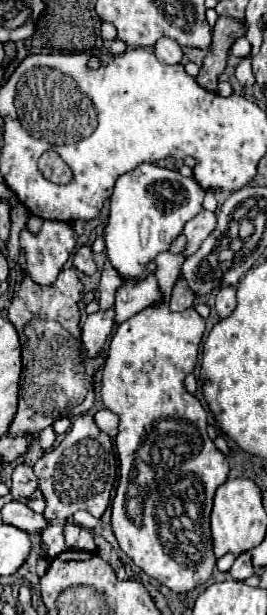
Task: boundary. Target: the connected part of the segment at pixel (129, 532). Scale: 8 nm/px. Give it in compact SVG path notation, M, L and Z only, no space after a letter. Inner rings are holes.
M202 209L202 211L200 211L194 219L190 219L190 221L186 223L186 227L184 227L184 235L188 237L186 253L184 253L182 257L174 257L172 253L160 253L160 255L156 257L158 269L156 269L154 275L156 275L156 279L158 279L158 289L160 289L160 293L162 293L162 301L156 303L156 305L152 305L152 307L142 309L140 313L136 313L136 315L130 317L128 321L120 323L120 329L114 333L112 343L110 343L110 349L108 349L108 357L106 357L106 363L104 363L104 375L102 375L102 389L100 389L100 397L102 397L104 405L106 405L112 413L116 413L116 415L120 417L118 435L114 437L116 449L118 449L118 461L120 461L120 481L118 481L118 487L116 487L116 495L114 495L114 499L112 499L112 519L110 519L112 531L114 531L114 535L116 535L116 539L118 539L120 549L122 549L122 551L124 551L124 553L126 553L144 573L148 573L150 577L158 579L162 585L170 587L170 589L176 591L176 593L186 593L186 591L194 589L196 585L206 583L206 581L210 579L210 575L212 575L212 569L216 567L216 557L214 557L214 551L212 551L212 537L210 537L210 511L212 511L214 491L216 491L218 485L222 485L222 483L226 481L226 477L228 477L228 463L226 463L226 457L224 457L224 455L214 447L214 443L208 439L208 433L206 433L206 411L204 411L204 407L200 405L200 401L184 389L184 377L186 377L188 373L192 373L192 369L194 369L194 365L196 365L198 345L200 345L202 333L204 333L204 317L200 317L200 315L196 313L194 307L184 309L184 311L170 311L170 307L168 307L168 303L170 303L170 293L172 293L172 287L174 287L174 283L176 283L176 279L178 279L182 261L202 245L202 241L214 231L214 225L216 225L216 215L210 213L210 211L206 211L206 209ZM146 363L152 365L150 373L144 373L144 365L146 365Z

